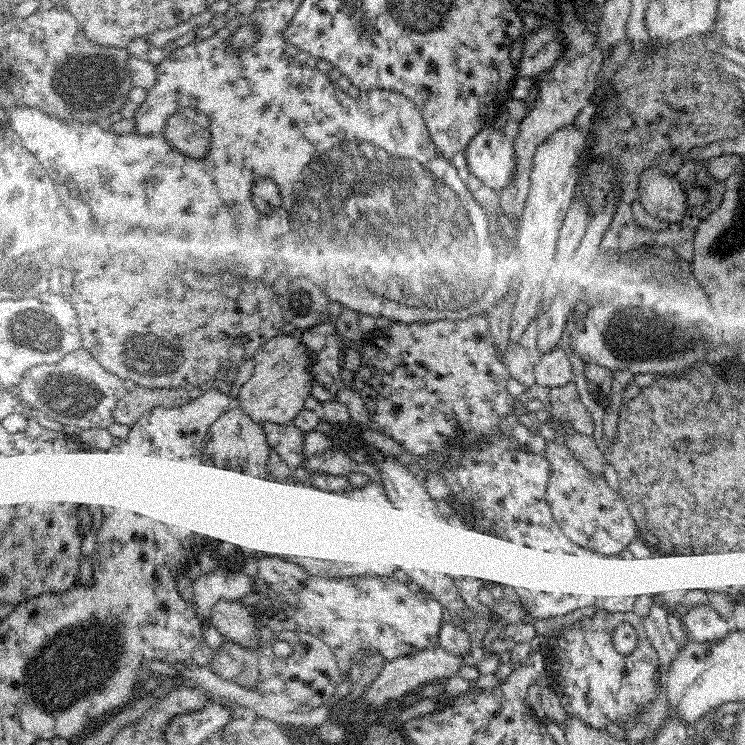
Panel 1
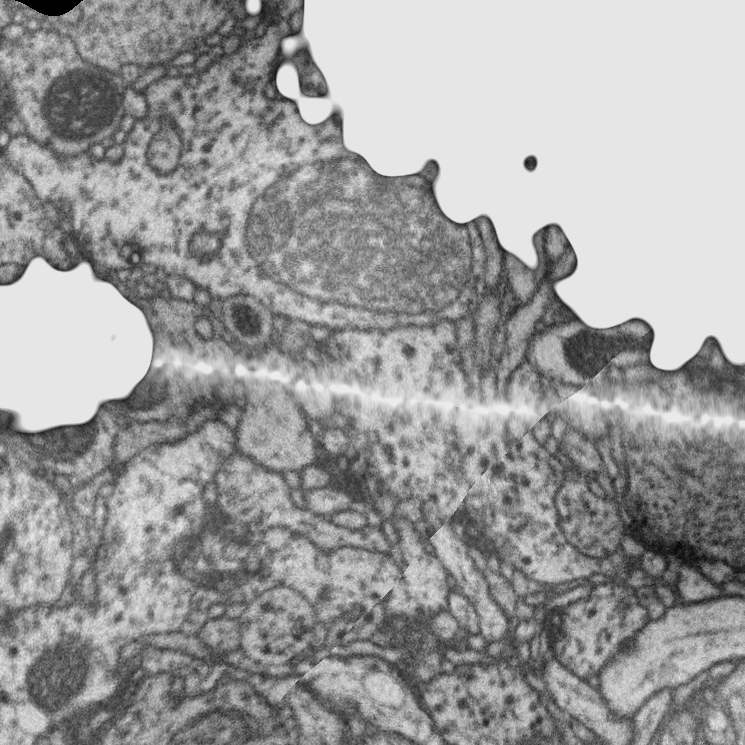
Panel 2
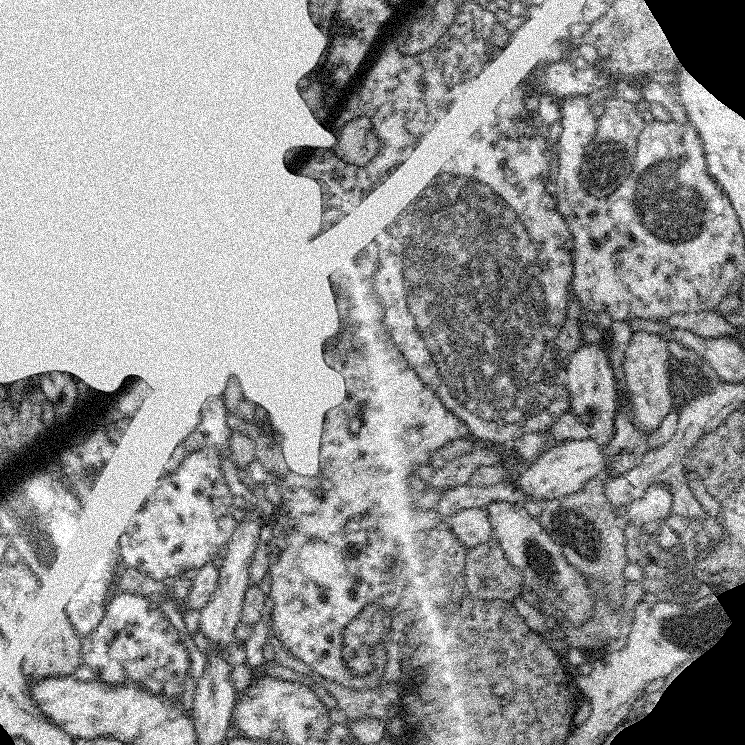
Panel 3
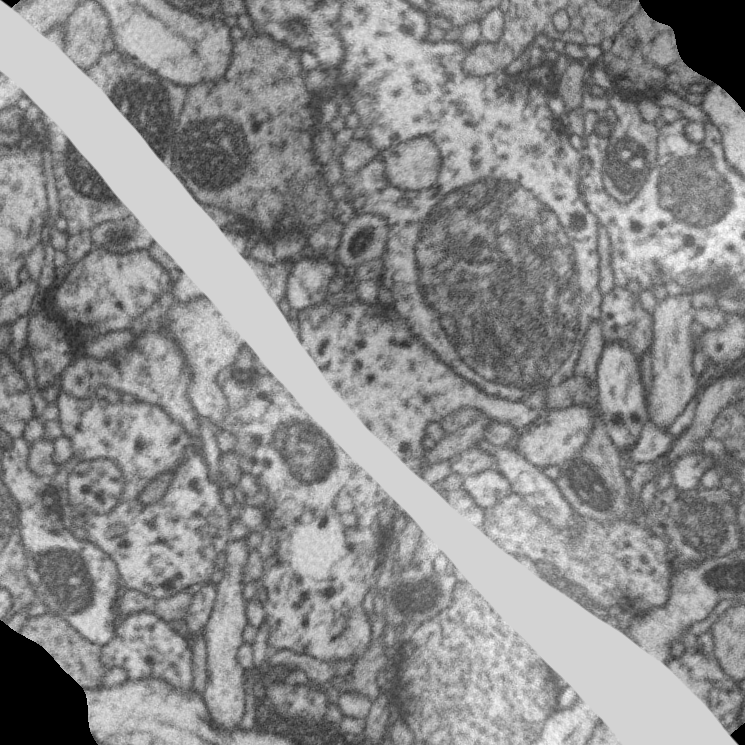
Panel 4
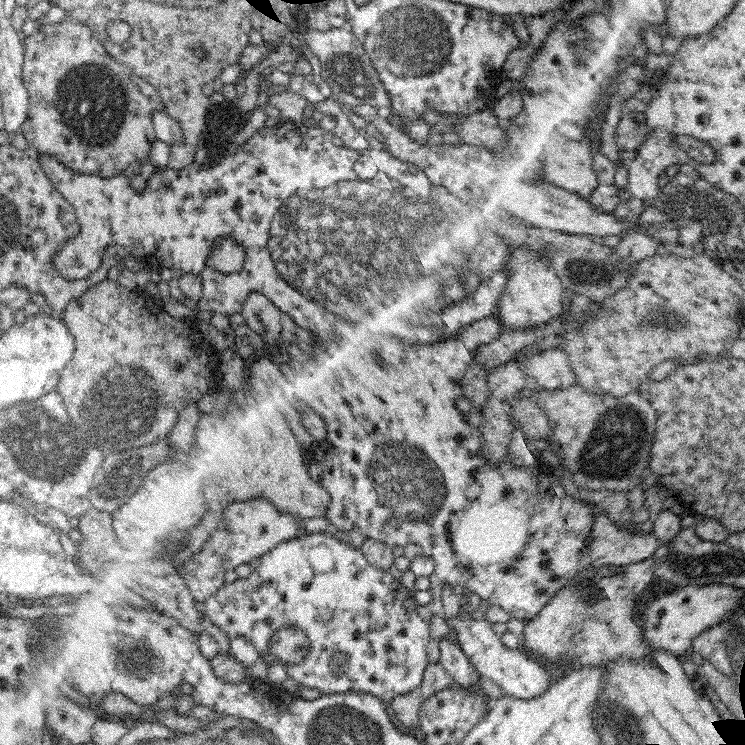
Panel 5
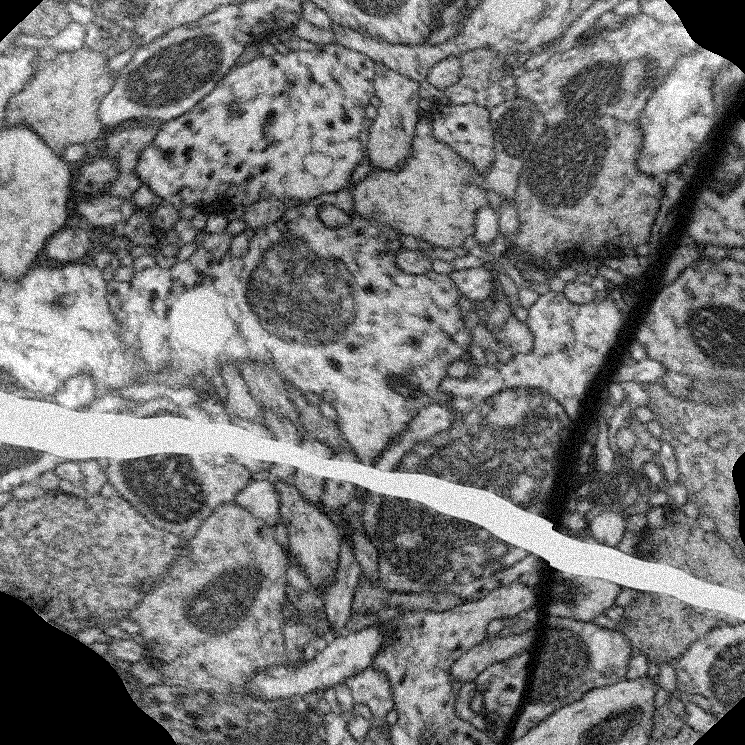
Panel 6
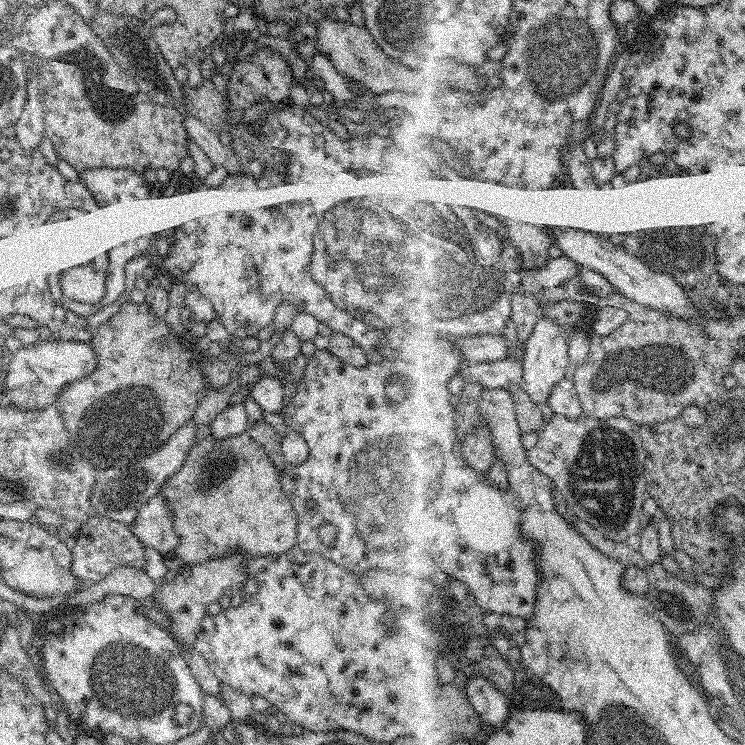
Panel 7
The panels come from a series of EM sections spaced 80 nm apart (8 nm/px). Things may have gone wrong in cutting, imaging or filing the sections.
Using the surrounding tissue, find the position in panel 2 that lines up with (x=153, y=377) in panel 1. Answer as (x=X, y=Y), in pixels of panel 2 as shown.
(x=144, y=407)

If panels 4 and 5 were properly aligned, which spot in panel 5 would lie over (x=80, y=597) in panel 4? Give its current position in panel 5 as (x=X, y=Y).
(x=370, y=740)

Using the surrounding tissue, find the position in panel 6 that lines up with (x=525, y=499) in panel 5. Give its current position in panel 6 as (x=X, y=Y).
(x=207, y=371)

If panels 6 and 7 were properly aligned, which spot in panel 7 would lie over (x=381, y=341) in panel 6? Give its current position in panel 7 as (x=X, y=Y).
(x=378, y=415)

